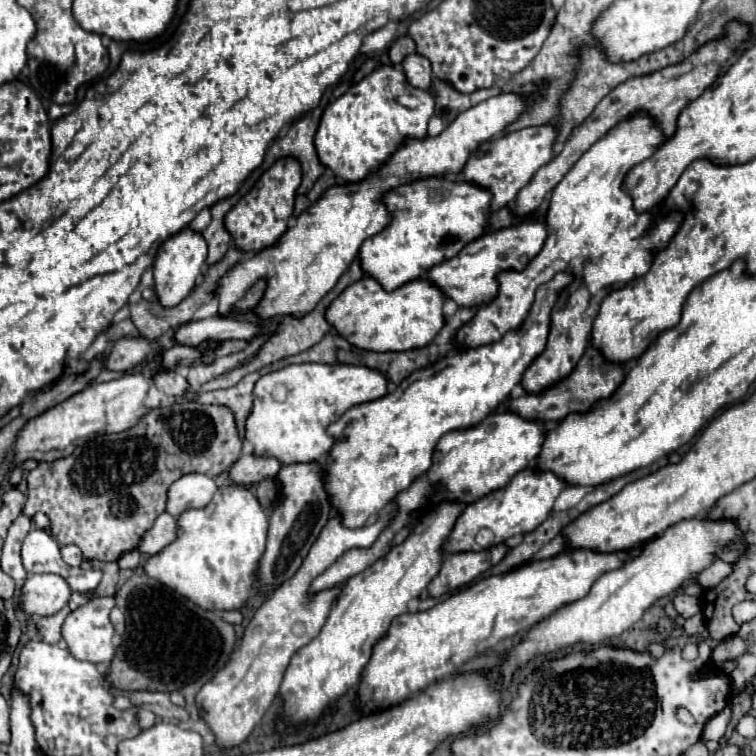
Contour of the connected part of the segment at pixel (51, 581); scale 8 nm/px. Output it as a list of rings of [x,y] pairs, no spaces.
[[[31,574],[21,588],[21,608],[29,616],[51,616],[67,606],[69,584],[57,574]]]

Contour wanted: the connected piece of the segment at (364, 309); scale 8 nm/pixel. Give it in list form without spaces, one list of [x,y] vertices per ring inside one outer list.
[[[371,276],[353,282],[327,308],[327,322],[349,344],[373,352],[403,352],[427,346],[443,328],[441,304],[445,296],[425,278],[407,282],[393,292],[385,292]]]

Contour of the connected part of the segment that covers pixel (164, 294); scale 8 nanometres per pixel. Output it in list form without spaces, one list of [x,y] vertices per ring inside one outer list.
[[[183,228],[179,234],[175,234],[175,238],[167,238],[167,242],[159,246],[159,254],[153,264],[153,274],[155,274],[155,292],[165,308],[177,306],[193,290],[205,266],[205,258],[207,258],[207,242],[201,236],[201,232],[195,232],[191,228]]]

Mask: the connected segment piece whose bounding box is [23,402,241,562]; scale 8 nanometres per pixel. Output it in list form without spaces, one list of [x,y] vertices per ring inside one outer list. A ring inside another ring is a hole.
[[[175,402],[149,410],[133,428],[119,434],[105,434],[75,448],[67,458],[55,462],[41,462],[29,472],[29,492],[23,514],[33,518],[35,512],[43,512],[51,522],[51,534],[61,546],[75,544],[81,548],[83,558],[113,562],[121,554],[135,550],[143,534],[153,526],[155,518],[165,512],[167,488],[171,482],[187,472],[207,474],[215,478],[227,472],[239,458],[241,438],[237,436],[233,414],[225,406],[205,406],[199,402]]]

